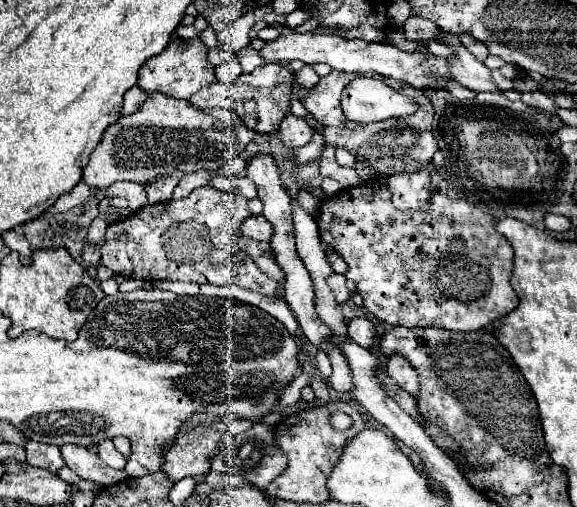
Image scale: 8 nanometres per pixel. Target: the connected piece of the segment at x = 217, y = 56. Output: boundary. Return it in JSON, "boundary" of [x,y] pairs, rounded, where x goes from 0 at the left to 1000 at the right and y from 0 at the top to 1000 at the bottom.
{"boundary":[[[383,93],[362,97],[362,105],[359,105],[359,116],[362,116],[366,128],[383,128],[383,124],[390,124],[397,112],[400,112],[400,105],[390,101],[390,97],[383,97]]]}

